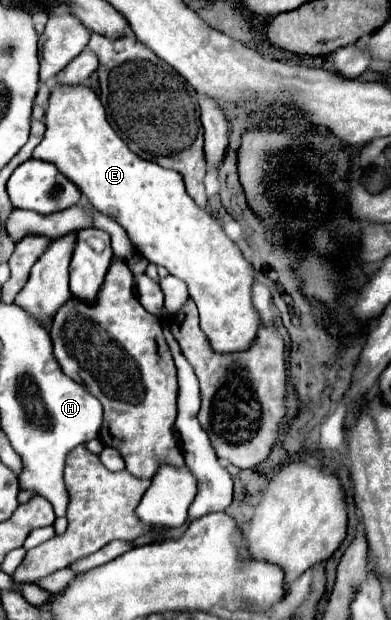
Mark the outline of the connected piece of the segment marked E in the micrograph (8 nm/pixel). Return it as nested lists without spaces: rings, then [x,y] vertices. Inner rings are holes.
[[[55,86],[49,98],[45,124],[47,124],[45,138],[33,150],[33,158],[53,162],[63,172],[63,176],[67,176],[101,214],[109,216],[111,220],[115,220],[125,228],[133,246],[149,262],[155,262],[157,266],[165,266],[169,274],[181,278],[187,284],[189,296],[195,300],[199,308],[201,330],[207,334],[211,346],[217,352],[239,352],[241,348],[249,348],[259,328],[259,314],[251,304],[253,268],[243,258],[237,244],[227,238],[219,222],[191,200],[191,196],[185,190],[183,176],[175,170],[161,168],[155,162],[135,156],[107,122],[107,114],[99,96],[87,86],[77,86],[77,88]]]

